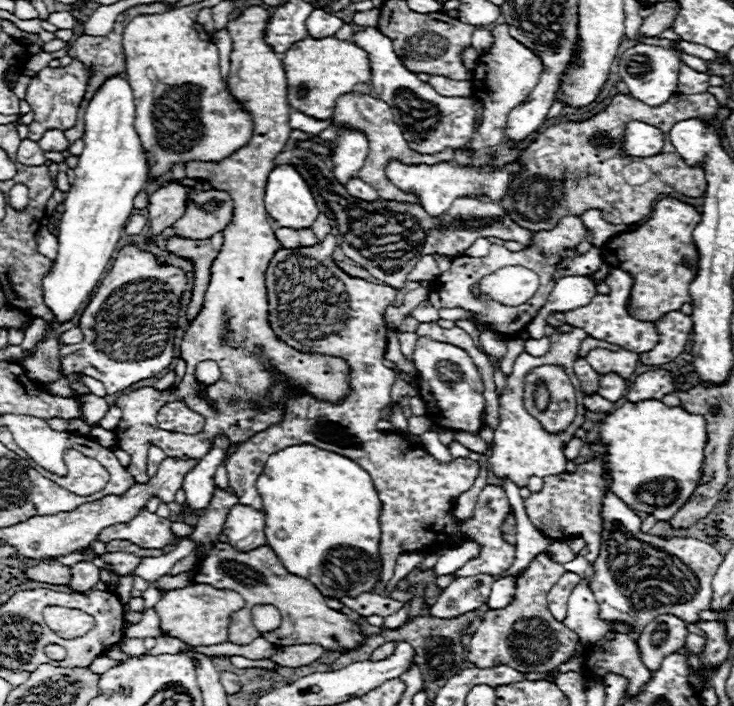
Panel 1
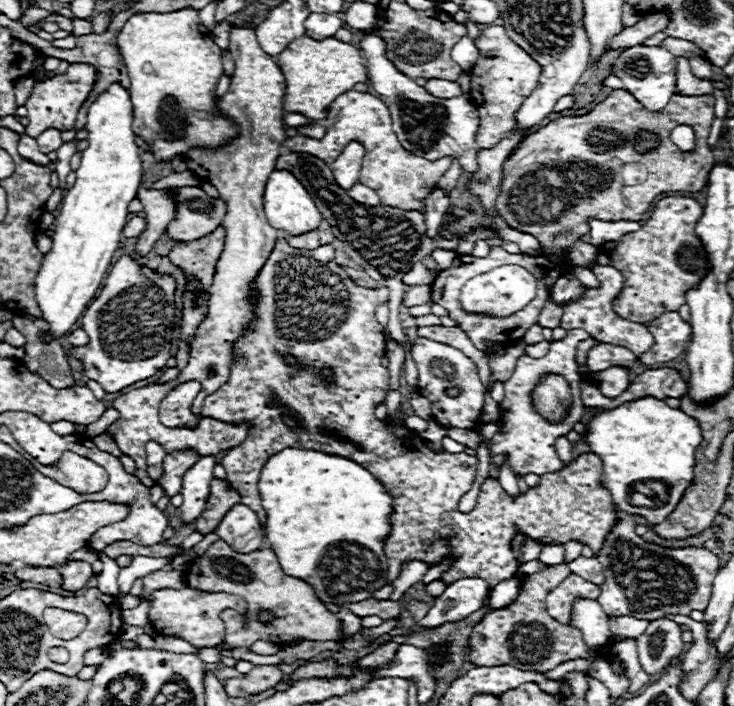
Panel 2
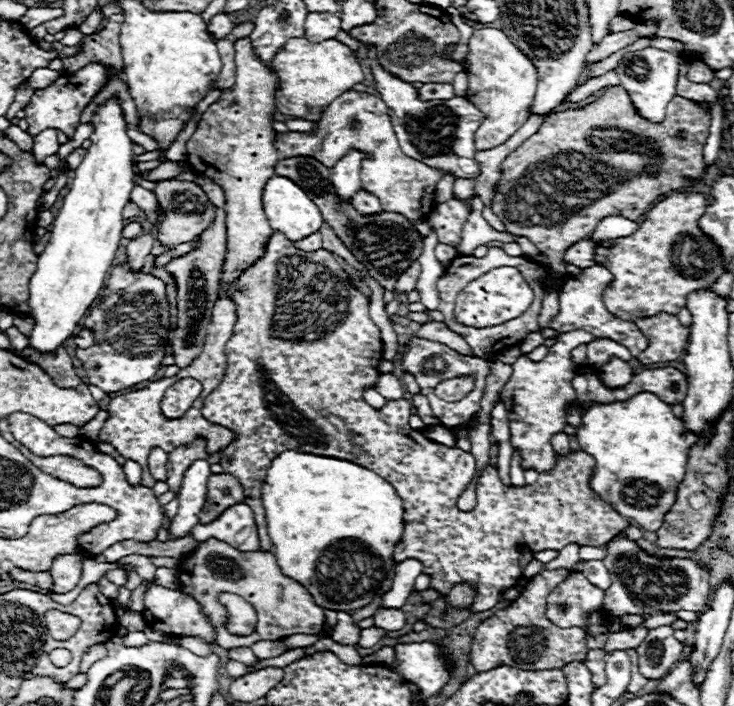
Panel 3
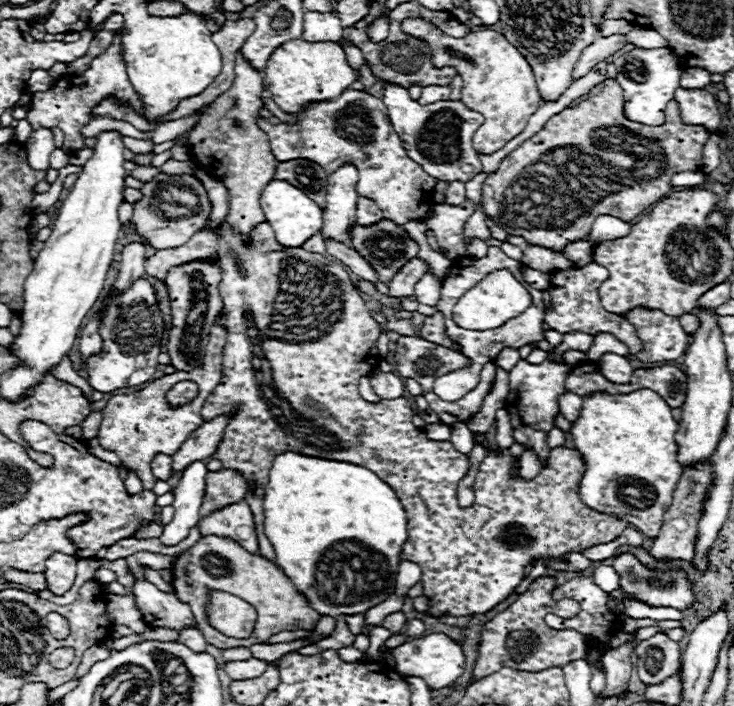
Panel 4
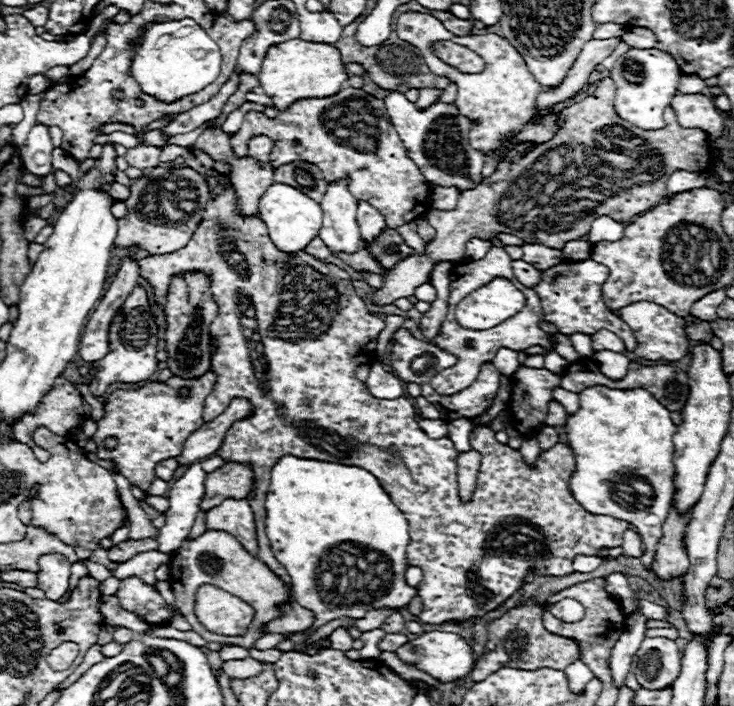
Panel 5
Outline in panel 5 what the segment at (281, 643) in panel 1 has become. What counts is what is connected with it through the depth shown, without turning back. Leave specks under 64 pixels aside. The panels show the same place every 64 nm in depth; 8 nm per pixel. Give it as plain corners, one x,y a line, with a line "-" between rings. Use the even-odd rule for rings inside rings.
206,530
198,538
182,542
180,550
176,550
170,558
170,586
172,586
174,598
176,598
176,606
180,608
182,616
188,620
188,624
192,626
194,632
198,632
208,642
234,644
234,646
242,646
242,648
250,648
262,636
258,626
262,626
264,622
276,620
278,618
276,606
280,602
286,602
292,594
290,588
284,586
284,582
278,576
268,572
268,566
264,566
264,562
260,562
258,558
248,556
246,550
240,546
240,542
236,538
228,532
222,532
222,530
-
202,584
218,586
218,588
238,596
240,600
248,602
254,608
254,620
252,620
252,624
250,624
250,628
244,636
226,638
226,636
212,634
202,626
194,612
194,594

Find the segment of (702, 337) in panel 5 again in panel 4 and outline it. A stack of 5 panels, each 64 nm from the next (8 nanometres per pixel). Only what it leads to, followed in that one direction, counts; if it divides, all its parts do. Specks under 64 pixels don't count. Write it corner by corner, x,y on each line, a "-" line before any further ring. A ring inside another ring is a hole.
682,314
682,316
680,316
680,322
682,322
684,332
686,332
688,336
694,336
694,332
700,328
700,320
698,320
694,314

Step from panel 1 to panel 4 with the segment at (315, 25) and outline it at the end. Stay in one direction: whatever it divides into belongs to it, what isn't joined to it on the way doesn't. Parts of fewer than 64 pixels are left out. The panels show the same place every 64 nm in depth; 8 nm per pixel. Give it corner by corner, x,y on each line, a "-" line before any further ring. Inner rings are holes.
304,12
304,32
306,42
338,42
342,38
340,20
332,12

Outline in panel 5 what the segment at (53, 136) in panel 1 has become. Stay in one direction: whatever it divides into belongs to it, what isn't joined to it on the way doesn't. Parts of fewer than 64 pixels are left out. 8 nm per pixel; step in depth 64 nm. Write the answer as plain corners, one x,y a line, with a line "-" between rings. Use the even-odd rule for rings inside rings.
34,124
24,146
18,148
24,168
38,176
46,176
52,170
52,150
48,126
44,124

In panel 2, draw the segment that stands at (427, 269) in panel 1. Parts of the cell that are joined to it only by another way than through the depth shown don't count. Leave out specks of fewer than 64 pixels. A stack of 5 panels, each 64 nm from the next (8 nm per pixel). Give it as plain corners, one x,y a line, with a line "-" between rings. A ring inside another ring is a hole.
421,262
412,266
412,270
404,276
406,286
430,285
434,280
432,272
427,270

